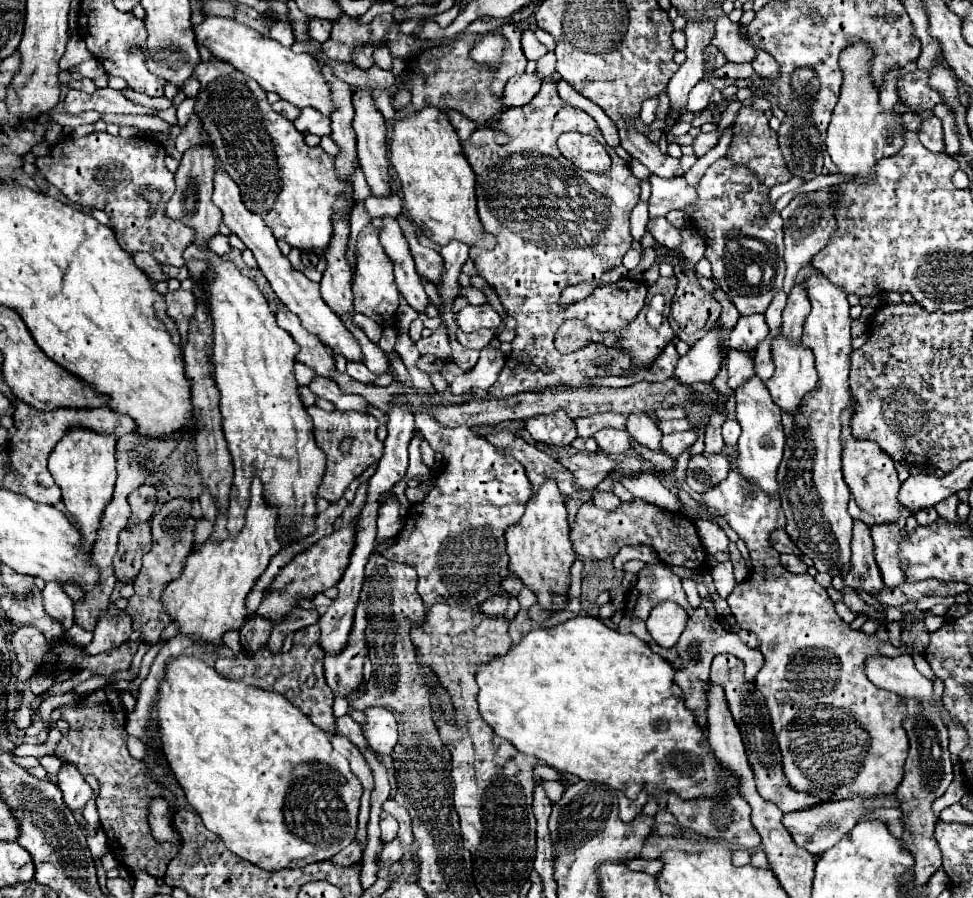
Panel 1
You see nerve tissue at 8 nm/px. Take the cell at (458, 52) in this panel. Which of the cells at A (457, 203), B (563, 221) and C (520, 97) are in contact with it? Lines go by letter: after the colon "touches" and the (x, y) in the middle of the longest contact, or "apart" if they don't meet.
A: touches (429, 106)
B: touches (493, 127)
C: touches (505, 85)

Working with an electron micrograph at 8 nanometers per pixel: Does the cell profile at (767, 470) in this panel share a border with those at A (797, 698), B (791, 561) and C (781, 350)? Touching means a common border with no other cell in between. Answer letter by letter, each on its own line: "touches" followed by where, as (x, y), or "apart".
A: touches (752, 482)
B: apart
C: touches (771, 397)

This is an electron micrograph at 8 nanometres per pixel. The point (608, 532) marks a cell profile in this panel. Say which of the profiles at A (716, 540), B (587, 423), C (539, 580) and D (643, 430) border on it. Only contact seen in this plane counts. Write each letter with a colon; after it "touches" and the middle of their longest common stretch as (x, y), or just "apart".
A: touches (700, 538)
B: apart
C: touches (572, 544)
D: apart

